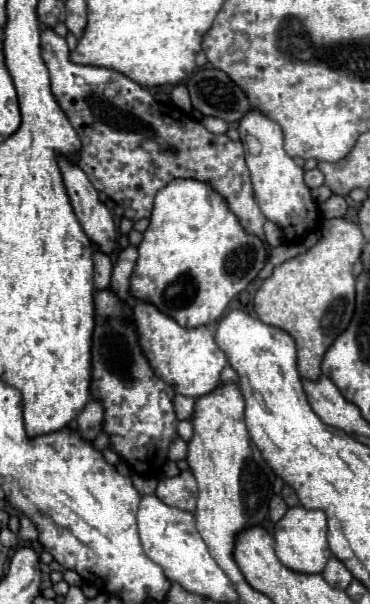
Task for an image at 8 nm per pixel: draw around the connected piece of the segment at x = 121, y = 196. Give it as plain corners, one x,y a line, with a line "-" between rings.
52,28
40,34
40,48
42,60
50,72
52,94
82,142
78,166
88,174
98,192
104,192
124,208
124,218
132,222
148,218
160,188
176,178
194,178
210,184
228,202
228,208
238,216
242,228
266,242
262,230
266,218
254,200
242,142
234,142
226,134
208,132
200,122
188,118
170,104
162,104
160,108
144,86
118,72
112,76
118,80
110,82
116,88
114,98
98,96
88,84
76,86
80,70
68,60
65,38

